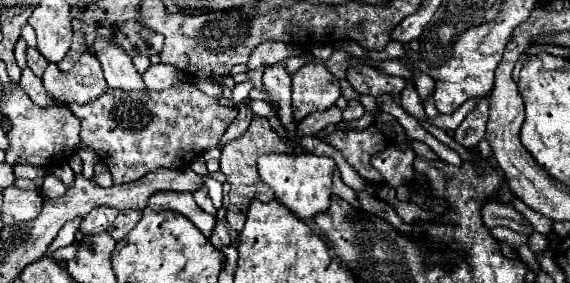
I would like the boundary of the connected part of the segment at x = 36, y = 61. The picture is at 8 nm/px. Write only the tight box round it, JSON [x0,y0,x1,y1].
[26,48,48,76]

